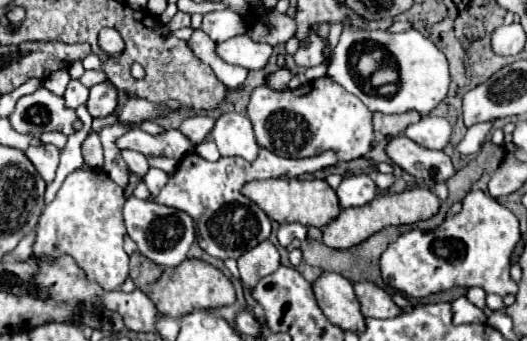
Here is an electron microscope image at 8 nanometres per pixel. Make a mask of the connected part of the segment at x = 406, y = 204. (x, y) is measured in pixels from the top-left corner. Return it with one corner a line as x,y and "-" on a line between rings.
415,187
415,189
403,191
403,193
377,195
371,203
367,203
363,207
353,207
353,209
341,211
339,217
333,219
323,229
323,243
331,249
351,249
389,225
411,225
417,221
425,221
425,219
433,217
437,211
439,211
439,197
429,189

